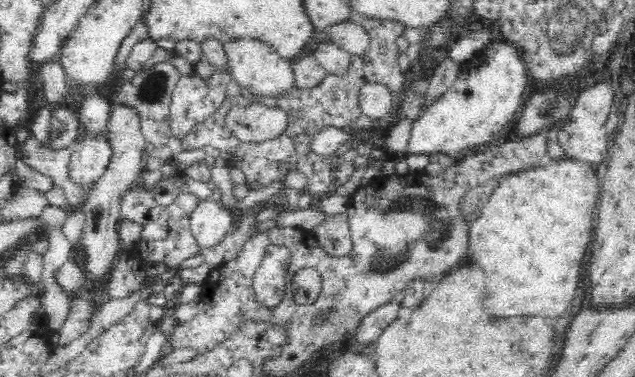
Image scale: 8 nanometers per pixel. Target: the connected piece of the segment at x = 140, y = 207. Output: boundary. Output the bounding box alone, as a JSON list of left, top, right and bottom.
[120,184,163,226]

